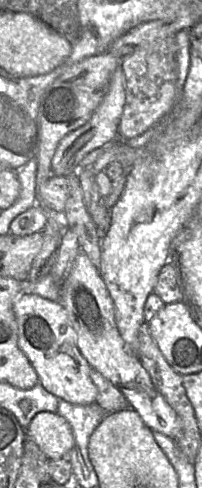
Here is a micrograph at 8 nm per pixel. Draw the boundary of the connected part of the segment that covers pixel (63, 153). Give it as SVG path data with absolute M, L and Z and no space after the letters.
M120 65L113 73L108 91L90 120L60 141L51 163L53 176L64 177L72 172L77 172L80 162L89 152L104 145L110 145L117 139L125 102L125 74Z

